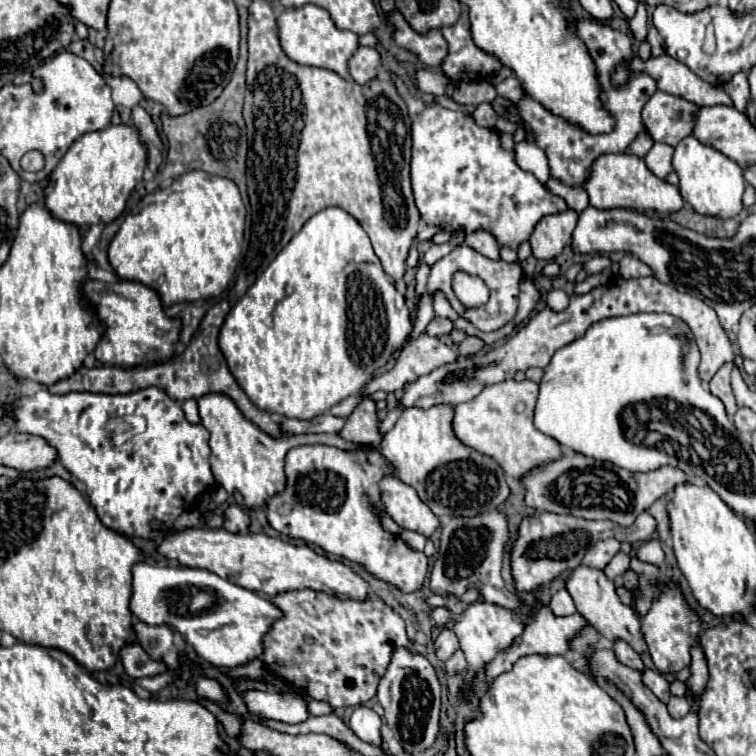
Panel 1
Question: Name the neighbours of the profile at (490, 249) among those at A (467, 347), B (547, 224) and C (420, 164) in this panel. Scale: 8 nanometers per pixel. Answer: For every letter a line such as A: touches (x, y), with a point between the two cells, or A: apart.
A: apart
B: apart
C: touches (487, 231)

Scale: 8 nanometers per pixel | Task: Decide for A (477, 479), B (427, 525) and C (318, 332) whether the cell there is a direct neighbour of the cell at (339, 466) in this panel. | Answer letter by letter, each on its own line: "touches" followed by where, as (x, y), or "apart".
A: touches (386, 459)
B: touches (380, 491)
C: apart

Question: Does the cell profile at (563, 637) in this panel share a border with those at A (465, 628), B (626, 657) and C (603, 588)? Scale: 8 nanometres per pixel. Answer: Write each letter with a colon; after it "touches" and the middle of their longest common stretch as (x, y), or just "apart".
A: touches (506, 647)
B: apart
C: touches (583, 617)

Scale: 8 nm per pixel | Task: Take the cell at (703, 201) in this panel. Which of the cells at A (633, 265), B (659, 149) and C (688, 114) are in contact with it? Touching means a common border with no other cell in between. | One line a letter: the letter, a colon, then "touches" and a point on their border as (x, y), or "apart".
A: apart
B: touches (671, 159)
C: touches (683, 138)

